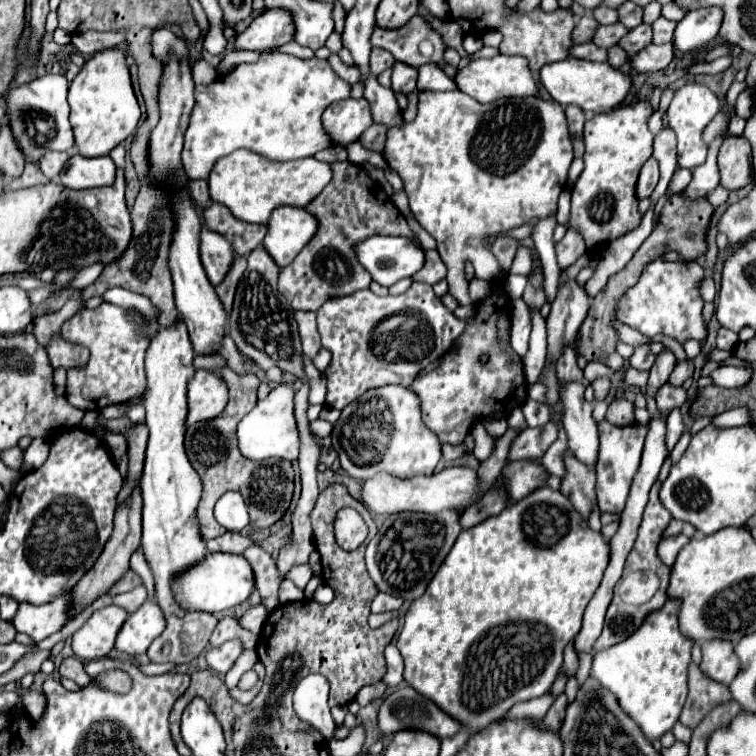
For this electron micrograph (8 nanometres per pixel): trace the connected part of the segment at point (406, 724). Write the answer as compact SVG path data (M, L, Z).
M400 687L382 699L382 705L378 709L378 729L382 737L388 737L402 729L422 729L442 739L454 735L460 729L460 725L452 717L448 717L442 709L438 709L430 699L416 693L412 687Z

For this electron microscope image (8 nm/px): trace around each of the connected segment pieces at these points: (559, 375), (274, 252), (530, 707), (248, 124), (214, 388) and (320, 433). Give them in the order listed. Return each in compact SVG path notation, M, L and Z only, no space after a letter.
M574 345L564 349L564 355L560 357L558 367L556 367L556 387L558 387L558 393L564 389L566 383L582 383L584 387L588 387L588 379L584 377L582 369L576 363Z
M278 207L268 221L268 233L262 245L278 267L286 267L286 263L294 261L294 255L310 243L314 231L318 231L318 219L314 219L306 209Z
M548 695L530 701L517 703L506 714L504 714L501 719L532 717L534 719L542 720L556 698L557 697L553 695Z
M264 53L256 63L242 63L226 75L220 75L210 85L196 85L194 99L196 105L190 115L190 125L184 137L182 163L186 163L188 179L208 179L214 161L230 155L232 151L244 147L266 155L272 161L292 161L302 157L312 157L314 153L334 147L332 139L322 127L322 113L334 101L350 97L350 85L344 79L334 75L334 69L328 61L312 57L298 59L286 53Z
M196 371L188 387L188 417L186 425L218 417L228 403L226 383L212 371Z
M316 419L316 421L310 423L310 429L312 429L312 433L314 433L316 437L330 437L330 433L332 433L332 423L322 421L322 419Z

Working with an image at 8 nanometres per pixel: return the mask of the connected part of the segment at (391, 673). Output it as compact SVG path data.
M388 645L386 647L386 651L384 651L384 655L386 655L386 675L384 675L384 683L390 687L390 689L394 689L400 681L402 681L402 671L404 671L404 663L402 663L402 655L400 655L400 651L396 649L396 645Z

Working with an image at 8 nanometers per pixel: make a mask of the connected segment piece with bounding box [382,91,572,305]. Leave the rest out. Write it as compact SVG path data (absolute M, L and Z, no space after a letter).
M420 91L416 119L410 123L402 121L398 127L388 129L382 159L400 175L416 221L438 243L438 253L448 267L448 293L454 295L460 305L468 305L470 297L468 283L464 281L464 265L472 263L478 279L504 281L506 271L500 267L490 247L500 233L556 211L558 195L564 189L572 163L572 141L564 107L556 101L510 97L482 105L462 91Z

